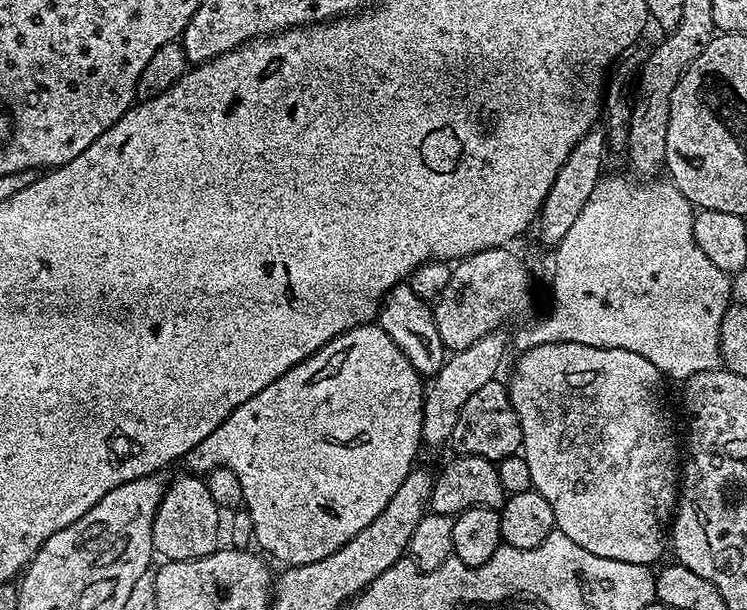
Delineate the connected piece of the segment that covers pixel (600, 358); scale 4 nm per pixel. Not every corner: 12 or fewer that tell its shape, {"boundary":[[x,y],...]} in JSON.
{"boundary":[[519,353],[532,487],[598,558],[666,552],[682,460],[642,354]]}

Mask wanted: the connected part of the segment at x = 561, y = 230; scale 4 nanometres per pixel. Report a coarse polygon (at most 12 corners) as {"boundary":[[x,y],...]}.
{"boundary":[[605,133],[585,134],[540,207],[540,240],[566,238],[605,175]]}

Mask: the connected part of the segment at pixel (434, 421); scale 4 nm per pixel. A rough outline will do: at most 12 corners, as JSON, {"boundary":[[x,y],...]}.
{"boundary":[[507,331],[453,352],[424,393],[421,441],[440,448],[510,348]]}

